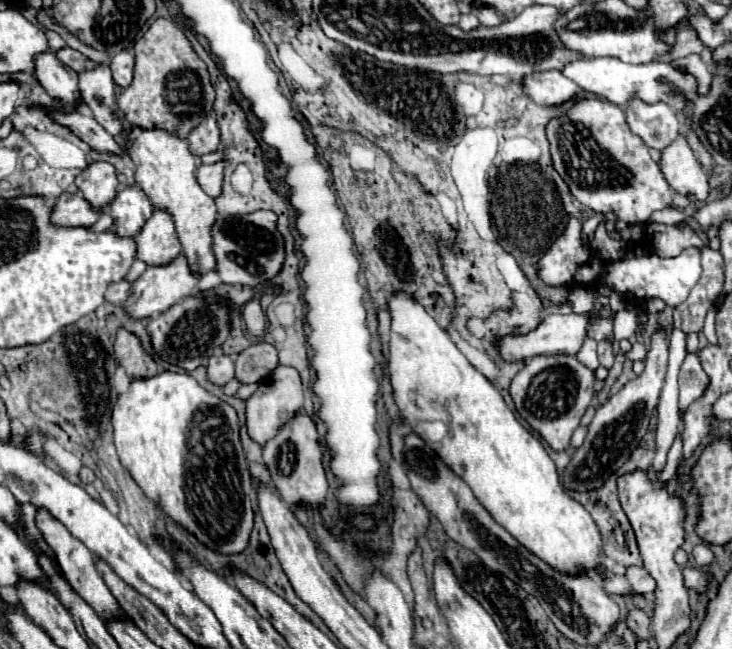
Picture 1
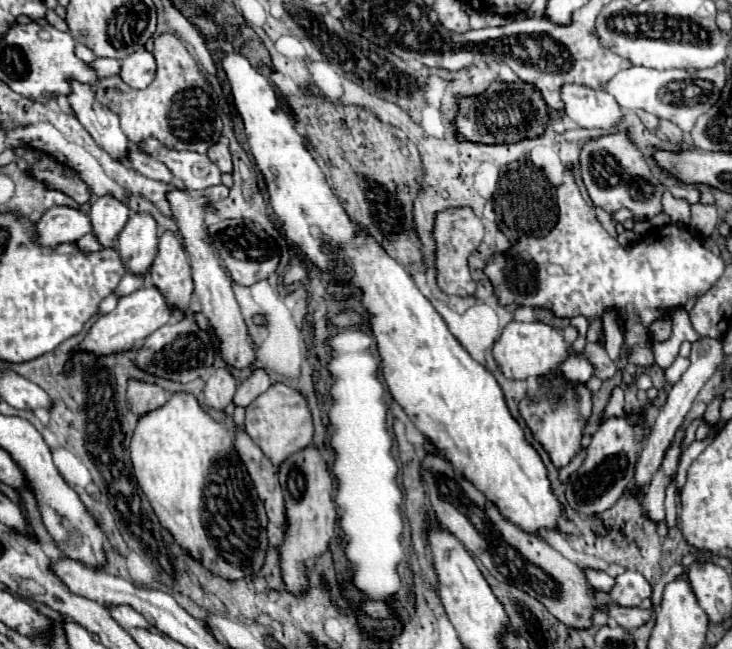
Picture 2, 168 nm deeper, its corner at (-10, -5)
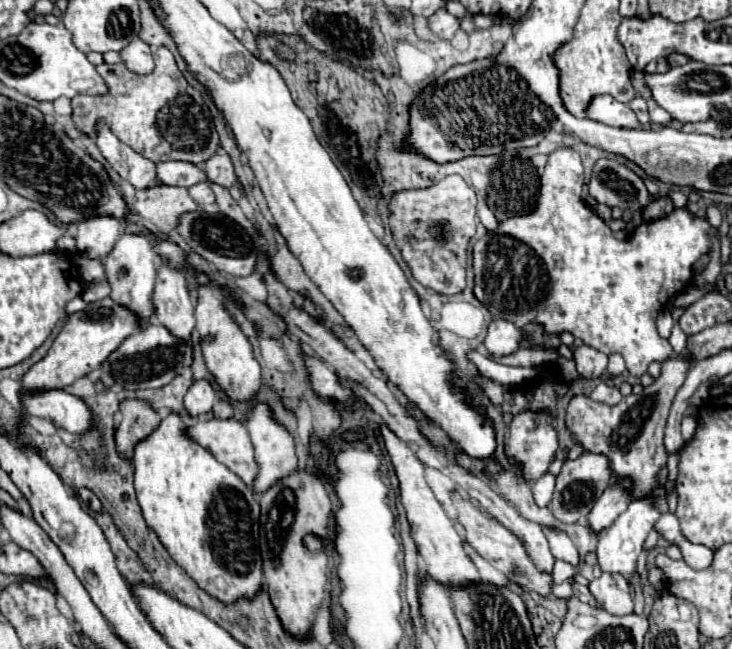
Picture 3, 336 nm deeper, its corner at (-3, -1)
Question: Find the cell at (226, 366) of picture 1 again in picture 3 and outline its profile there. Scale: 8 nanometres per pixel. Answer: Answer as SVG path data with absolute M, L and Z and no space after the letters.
M199 379L189 387L185 395L185 407L191 417L201 417L213 409L215 399L217 399L217 391L213 389L213 385L205 379Z

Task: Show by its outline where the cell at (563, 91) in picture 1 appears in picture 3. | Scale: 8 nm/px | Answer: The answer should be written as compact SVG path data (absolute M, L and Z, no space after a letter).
M597 95L587 105L587 117L613 127L639 127L635 113L625 105L613 99L611 95Z

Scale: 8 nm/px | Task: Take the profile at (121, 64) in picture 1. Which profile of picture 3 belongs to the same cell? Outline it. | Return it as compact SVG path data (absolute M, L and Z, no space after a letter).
M135 39L121 51L121 59L131 73L149 75L153 71L153 51L141 39Z

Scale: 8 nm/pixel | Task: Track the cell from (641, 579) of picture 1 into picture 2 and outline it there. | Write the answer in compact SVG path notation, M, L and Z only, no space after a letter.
M624 571L616 577L616 583L608 595L620 607L638 607L642 599L652 595L652 587L640 573Z

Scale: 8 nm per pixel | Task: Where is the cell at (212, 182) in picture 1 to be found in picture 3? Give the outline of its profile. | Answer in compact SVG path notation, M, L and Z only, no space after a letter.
M197 183L197 185L193 185L193 187L189 189L189 195L191 195L199 205L211 205L211 203L215 203L215 195L213 195L213 191L209 189L207 183Z

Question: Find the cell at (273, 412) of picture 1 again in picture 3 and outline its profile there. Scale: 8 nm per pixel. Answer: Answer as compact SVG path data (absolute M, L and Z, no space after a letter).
M255 403L253 409L245 415L245 427L251 435L253 447L255 447L255 459L261 467L259 471L259 479L255 479L255 487L253 491L265 491L267 487L271 487L271 483L275 483L275 479L281 479L283 475L287 475L287 471L293 471L297 467L297 453L295 453L295 441L293 435L273 417L273 411L267 403Z

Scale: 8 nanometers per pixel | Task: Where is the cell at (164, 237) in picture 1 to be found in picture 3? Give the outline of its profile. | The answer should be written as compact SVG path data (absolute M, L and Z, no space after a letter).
M161 261L151 299L157 321L173 335L179 335L179 339L189 341L195 329L195 317L185 273L177 267L171 267L167 261Z

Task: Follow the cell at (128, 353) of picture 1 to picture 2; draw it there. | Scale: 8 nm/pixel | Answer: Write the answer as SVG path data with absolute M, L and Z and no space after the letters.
M130 381L128 385L128 395L126 401L130 403L130 409L134 411L136 417L146 415L146 411L154 411L158 407L162 407L162 403L166 403L168 395L164 389L160 389L158 385L150 385L150 383L138 383L138 381Z

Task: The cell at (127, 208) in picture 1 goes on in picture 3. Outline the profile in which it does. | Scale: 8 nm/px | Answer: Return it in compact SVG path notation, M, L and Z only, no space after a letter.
M121 233L117 239L113 251L105 257L105 273L107 281L111 285L111 299L115 303L123 303L125 307L131 307L137 315L143 315L143 325L149 323L149 317L153 315L153 303L151 303L151 293L155 285L155 275L157 275L157 261L159 257L155 255L151 243L147 237L139 233Z

